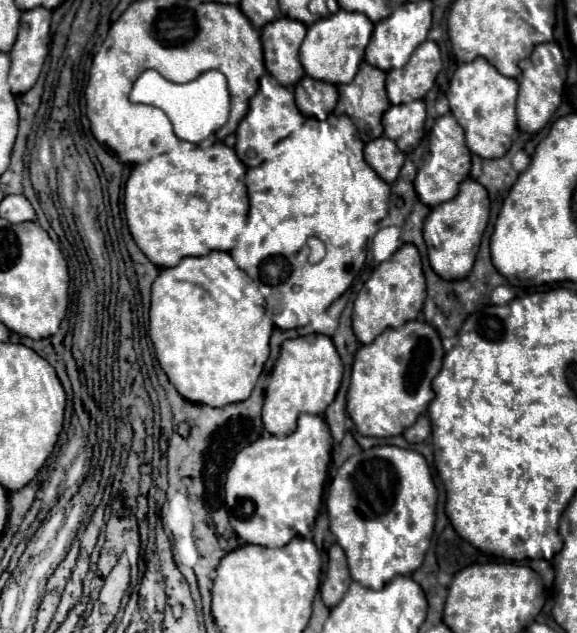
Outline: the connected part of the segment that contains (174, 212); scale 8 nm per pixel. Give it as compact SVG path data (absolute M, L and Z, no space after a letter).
M222 142L212 144L184 144L178 150L156 156L138 164L124 188L124 212L130 234L148 260L160 268L176 266L186 256L204 256L212 250L232 250L248 214L246 166L236 156L234 148Z

